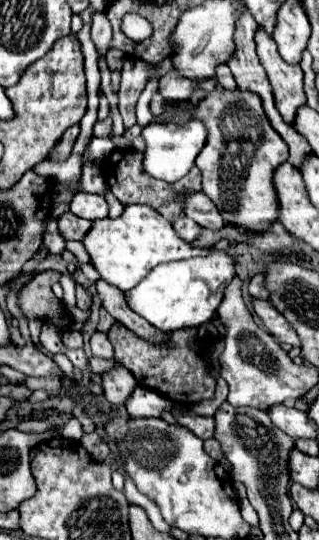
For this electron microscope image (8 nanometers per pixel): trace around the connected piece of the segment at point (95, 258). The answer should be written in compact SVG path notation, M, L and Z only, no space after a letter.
M127 205L123 215L117 219L107 217L103 221L93 221L93 229L83 239L83 245L91 255L91 263L99 271L101 279L121 291L131 289L131 285L135 285L143 275L161 263L209 253L209 249L199 249L183 241L171 223L149 205Z

